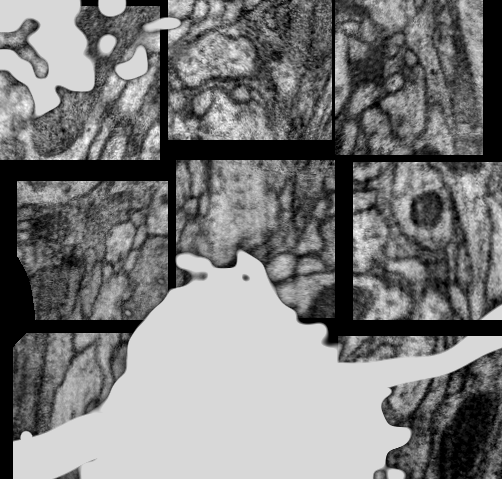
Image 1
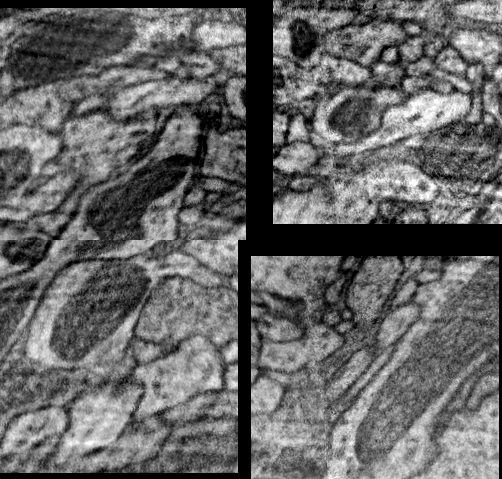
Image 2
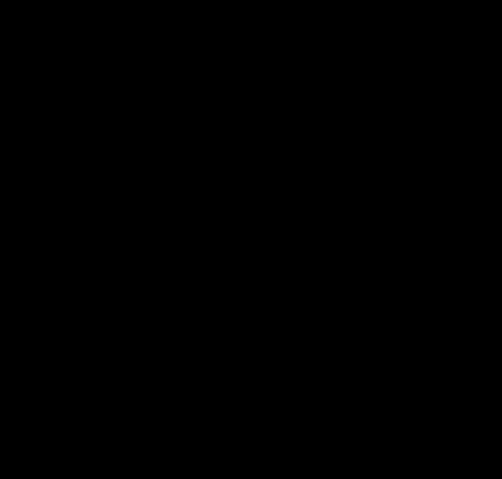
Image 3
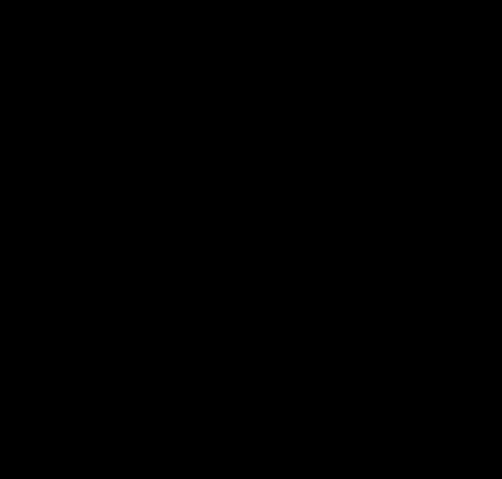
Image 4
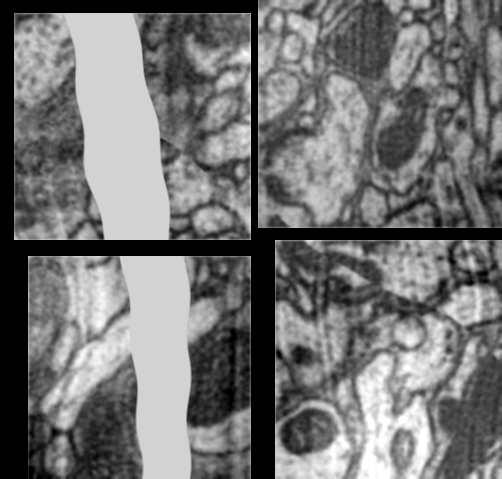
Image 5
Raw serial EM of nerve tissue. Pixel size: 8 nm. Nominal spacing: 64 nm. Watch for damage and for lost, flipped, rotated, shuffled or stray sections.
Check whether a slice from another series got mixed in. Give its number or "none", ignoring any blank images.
none

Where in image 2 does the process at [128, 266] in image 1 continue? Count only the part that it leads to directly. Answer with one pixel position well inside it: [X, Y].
[232, 352]

